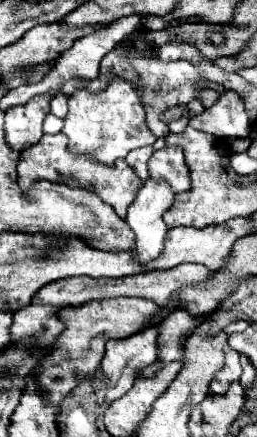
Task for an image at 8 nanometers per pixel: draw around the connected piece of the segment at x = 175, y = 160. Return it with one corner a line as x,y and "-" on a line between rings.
168,145
160,151
154,151
154,155
148,161
148,171
154,181
168,183
174,193
190,189
188,165
184,161
180,145

